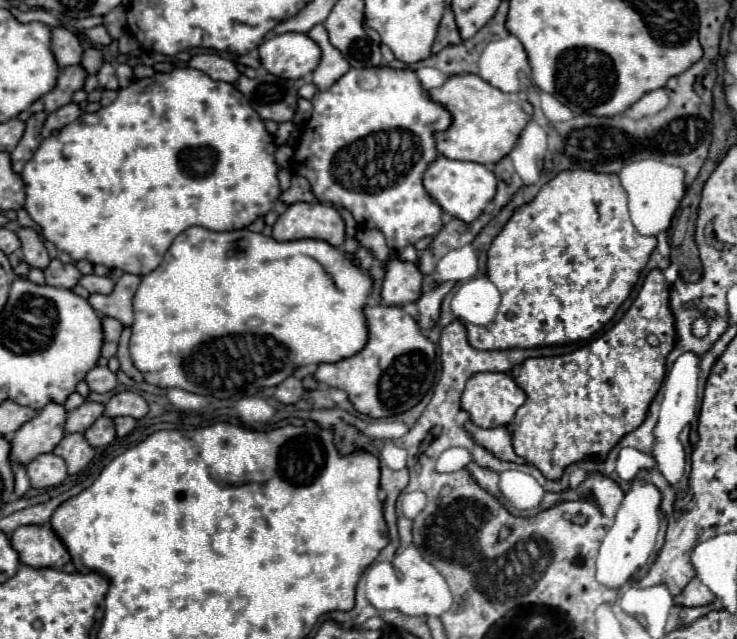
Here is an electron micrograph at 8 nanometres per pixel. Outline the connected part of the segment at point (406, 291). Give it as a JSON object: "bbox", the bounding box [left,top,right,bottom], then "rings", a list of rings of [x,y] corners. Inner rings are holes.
{"bbox":[382,254,422,306],"rings":[[[392,254],[384,264],[382,300],[386,304],[404,306],[406,302],[416,302],[422,294],[422,272],[416,264],[404,262],[398,254]]]}

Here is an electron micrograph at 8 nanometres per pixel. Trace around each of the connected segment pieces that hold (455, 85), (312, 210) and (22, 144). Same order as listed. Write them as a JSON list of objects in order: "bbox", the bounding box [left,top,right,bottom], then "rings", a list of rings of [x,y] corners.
[{"bbox":[428,74,532,164],"rings":[[[476,74],[448,76],[440,88],[428,90],[428,96],[430,96],[430,100],[442,104],[452,114],[452,124],[448,126],[448,130],[434,134],[436,150],[450,160],[472,160],[478,164],[494,164],[494,162],[502,160],[512,150],[512,146],[516,144],[520,130],[532,118],[532,104],[528,100],[524,100],[520,94],[506,94],[506,92],[494,88],[492,84],[484,82]]]},{"bbox":[272,202,344,248],"rings":[[[294,202],[290,204],[272,226],[274,240],[300,240],[316,238],[336,248],[344,244],[344,220],[338,210],[320,202]]]},{"bbox":[10,112,46,172],"rings":[[[38,112],[38,114],[32,114],[26,122],[26,132],[22,136],[22,140],[18,142],[18,146],[10,152],[10,160],[12,160],[12,170],[14,172],[20,172],[24,168],[24,164],[34,156],[36,148],[40,146],[40,130],[42,130],[42,124],[46,120],[46,112]]]}]

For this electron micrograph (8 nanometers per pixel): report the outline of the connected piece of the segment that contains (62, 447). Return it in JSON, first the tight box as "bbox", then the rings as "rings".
{"bbox":[54,434,94,474],"rings":[[[66,434],[54,448],[54,454],[66,460],[68,474],[76,474],[94,458],[94,448],[86,442],[84,434]]]}

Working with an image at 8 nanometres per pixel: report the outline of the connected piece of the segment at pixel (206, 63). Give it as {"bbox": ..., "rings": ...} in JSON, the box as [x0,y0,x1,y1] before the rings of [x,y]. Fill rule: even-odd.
{"bbox":[188,54,240,84],"rings":[[[196,54],[190,58],[188,66],[208,74],[212,80],[222,80],[222,82],[230,82],[230,84],[234,84],[240,76],[236,64],[218,54]]]}

